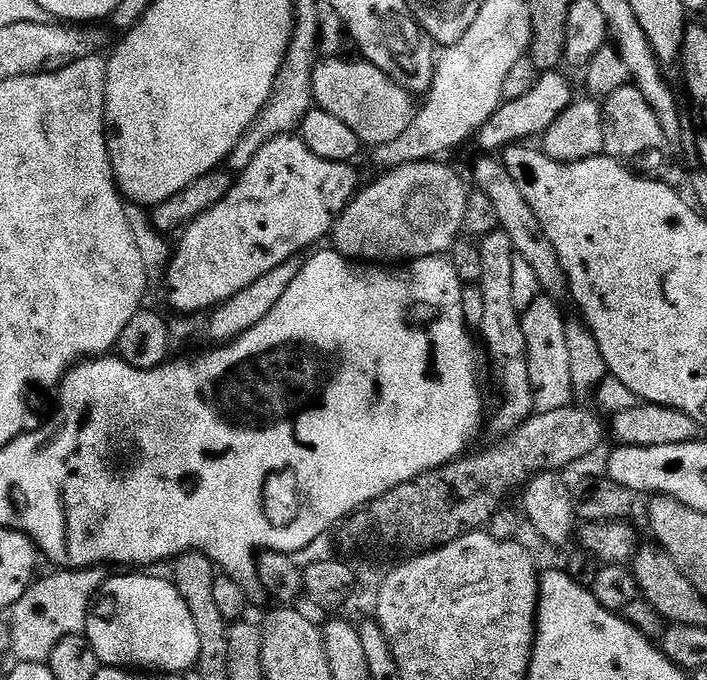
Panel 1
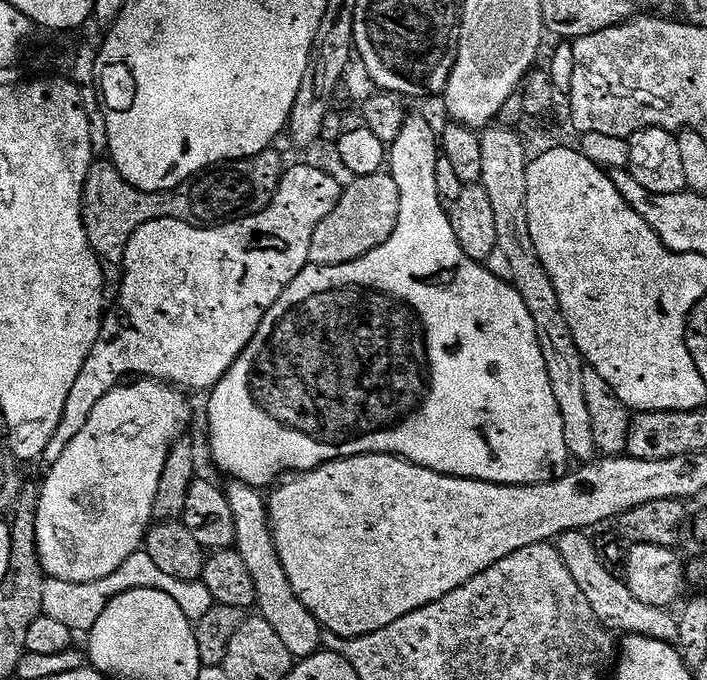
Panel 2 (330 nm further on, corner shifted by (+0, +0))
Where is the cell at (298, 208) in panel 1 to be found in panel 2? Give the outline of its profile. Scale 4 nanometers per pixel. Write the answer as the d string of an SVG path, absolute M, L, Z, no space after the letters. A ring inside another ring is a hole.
M301 162L285 171L270 206L258 214L219 226L197 226L186 220L155 220L138 229L126 246L120 297L105 315L98 342L94 342L94 350L90 350L90 358L86 358L82 374L74 381L70 398L66 398L66 410L62 410L58 430L54 430L54 438L50 438L46 446L43 463L51 466L62 458L62 450L66 450L66 446L78 438L78 430L86 426L90 410L125 378L158 380L189 393L207 393L215 388L242 350L246 350L254 334L258 334L258 326L270 306L278 302L296 275L309 267L310 238L314 238L318 222L334 210L341 191L338 182L324 169Z

